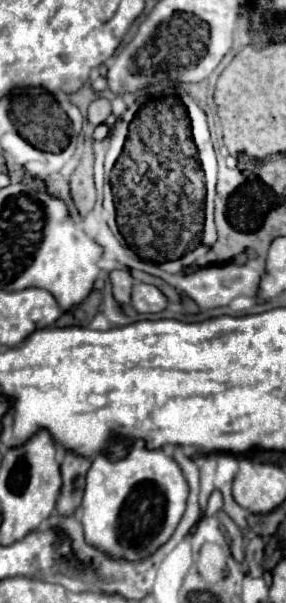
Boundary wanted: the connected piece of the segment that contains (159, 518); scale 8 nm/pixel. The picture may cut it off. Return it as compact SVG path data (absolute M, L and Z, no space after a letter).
M133 439L127 455L121 459L109 459L107 453L101 453L93 459L87 471L87 485L85 485L85 495L83 495L83 515L81 515L85 539L97 549L107 551L111 557L125 557L131 561L147 557L157 547L161 547L175 531L185 511L187 491L189 489L185 485L185 475L181 473L181 469L177 469L177 461L165 455L163 449L147 449L141 439Z

